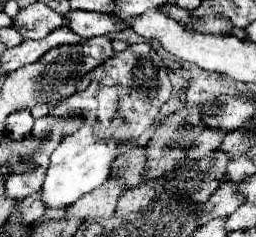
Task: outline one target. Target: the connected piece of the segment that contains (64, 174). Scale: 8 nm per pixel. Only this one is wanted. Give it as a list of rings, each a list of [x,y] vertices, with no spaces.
[[[83,120],[83,126],[73,136],[67,136],[59,142],[57,150],[51,154],[51,164],[45,174],[45,182],[41,188],[41,200],[45,208],[67,208],[77,202],[83,194],[99,188],[111,172],[111,164],[117,156],[119,144],[111,138],[105,140],[99,134],[93,134],[91,120]]]

